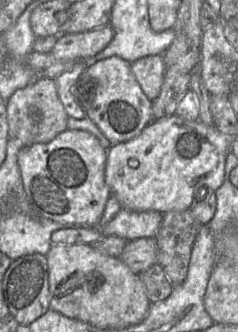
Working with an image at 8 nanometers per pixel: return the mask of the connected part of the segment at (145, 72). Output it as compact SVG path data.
M153 55L141 58L131 63L132 72L143 93L153 101L161 90L166 66L163 55Z

